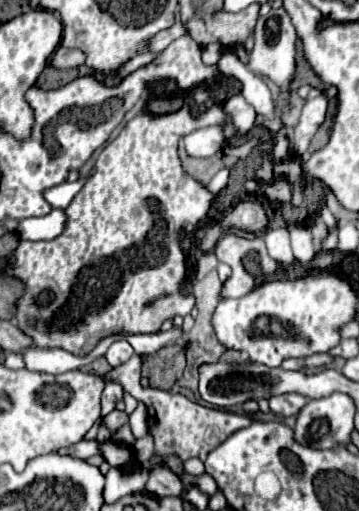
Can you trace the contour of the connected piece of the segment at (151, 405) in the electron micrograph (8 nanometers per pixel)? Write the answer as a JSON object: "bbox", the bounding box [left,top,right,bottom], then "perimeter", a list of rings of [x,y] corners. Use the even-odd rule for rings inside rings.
{"bbox":[108,354,252,460],"perimeter":[[[134,354],[124,366],[114,368],[108,376],[112,380],[116,380],[136,400],[142,400],[146,404],[148,428],[154,438],[158,456],[178,456],[180,460],[188,460],[188,458],[196,456],[196,458],[204,460],[208,456],[208,452],[214,450],[220,442],[224,442],[224,438],[228,438],[232,432],[252,424],[250,416],[232,414],[232,412],[224,412],[224,410],[216,410],[216,408],[206,408],[180,394],[170,394],[164,390],[154,390],[154,388],[142,388],[140,386],[141,366],[141,356]]]}

